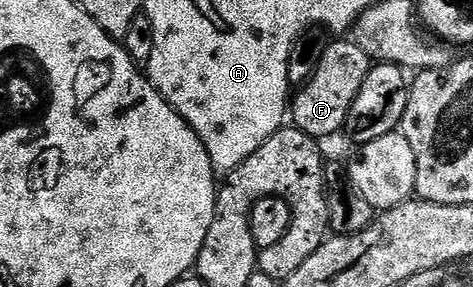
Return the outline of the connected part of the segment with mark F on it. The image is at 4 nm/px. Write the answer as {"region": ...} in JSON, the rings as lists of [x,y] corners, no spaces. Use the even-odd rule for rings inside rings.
{"region":[[[353,41],[328,42],[311,80],[294,92],[293,102],[289,107],[294,126],[316,141],[324,141],[323,139],[330,135],[342,132],[347,126],[349,108],[353,105],[357,93],[361,93],[361,85],[372,66],[373,60],[367,56],[365,49],[361,49]]]}

